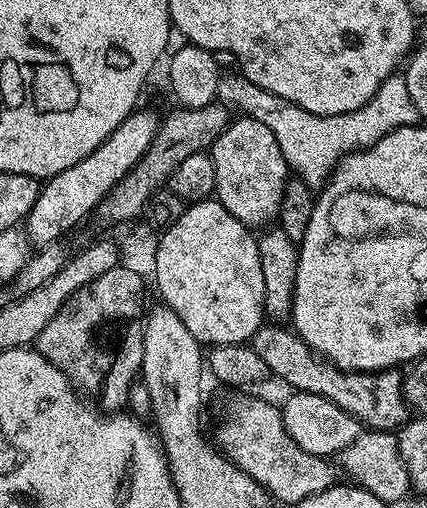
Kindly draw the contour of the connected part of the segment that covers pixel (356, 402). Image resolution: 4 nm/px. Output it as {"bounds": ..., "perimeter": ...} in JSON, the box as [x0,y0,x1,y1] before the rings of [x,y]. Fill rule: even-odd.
{"bounds":[248,323,410,431],"perimeter":[[[265,323],[250,337],[248,346],[263,359],[273,377],[284,380],[293,391],[320,394],[375,431],[395,431],[409,419],[410,408],[402,392],[402,376],[395,369],[380,373],[346,372],[311,351],[297,333],[280,324]]]}

